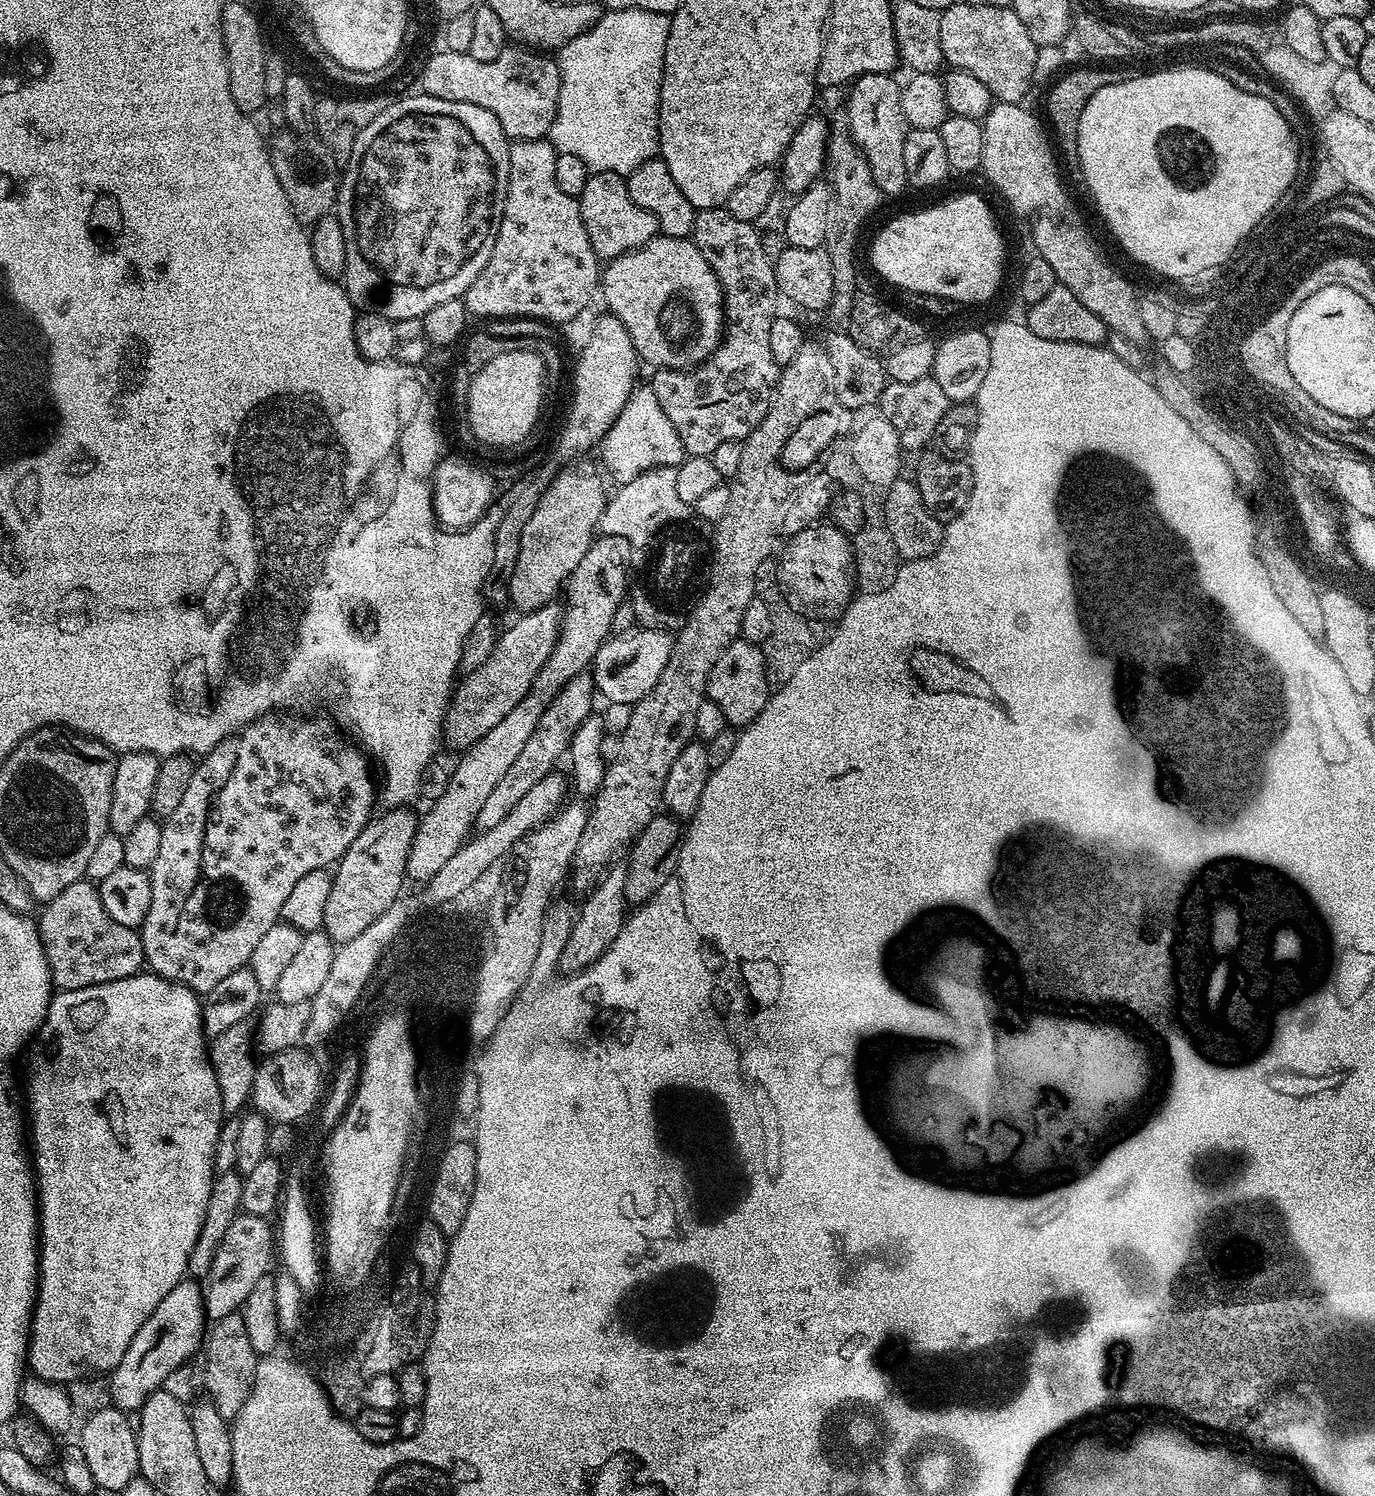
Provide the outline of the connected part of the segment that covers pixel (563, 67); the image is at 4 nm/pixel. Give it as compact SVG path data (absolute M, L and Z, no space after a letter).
M617 8L605 11L596 25L566 42L558 52L558 110L547 139L559 154L575 154L592 172L633 172L660 150L660 83L668 41L669 17L663 12Z

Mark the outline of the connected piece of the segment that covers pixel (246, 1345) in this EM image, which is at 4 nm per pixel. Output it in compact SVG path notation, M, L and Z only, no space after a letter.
M234 1311L211 1325L206 1336L203 1356L203 1391L218 1410L218 1414L222 1414L224 1420L231 1422L239 1414L240 1407L244 1405L244 1399L252 1388L258 1363L258 1354L254 1346L250 1346L250 1334L246 1334L246 1322L239 1311Z

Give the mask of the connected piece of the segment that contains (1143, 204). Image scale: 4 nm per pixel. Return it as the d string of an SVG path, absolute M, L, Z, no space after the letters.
M1208 68L1203 71L1163 71L1163 75L1149 76L1148 79L1130 84L1119 83L1116 88L1109 86L1100 92L1100 95L1092 100L1092 104L1088 105L1084 120L1078 122L1075 155L1080 156L1080 172L1084 175L1084 184L1088 187L1097 210L1104 215L1109 230L1116 235L1115 243L1131 249L1140 260L1148 261L1148 264L1160 271L1184 276L1185 273L1194 273L1197 269L1223 260L1232 245L1236 244L1240 236L1243 236L1244 232L1259 220L1261 213L1276 200L1277 193L1292 177L1295 164L1292 135L1293 128L1288 124L1288 119L1269 100L1246 90L1238 90L1238 86L1231 84L1219 70Z

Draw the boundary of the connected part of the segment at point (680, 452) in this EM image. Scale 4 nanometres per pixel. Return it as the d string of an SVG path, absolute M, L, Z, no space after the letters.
M651 387L635 389L602 441L604 464L617 485L626 484L646 471L684 463L684 444L680 441L679 430L672 423L673 417L658 406L658 398L652 393Z

